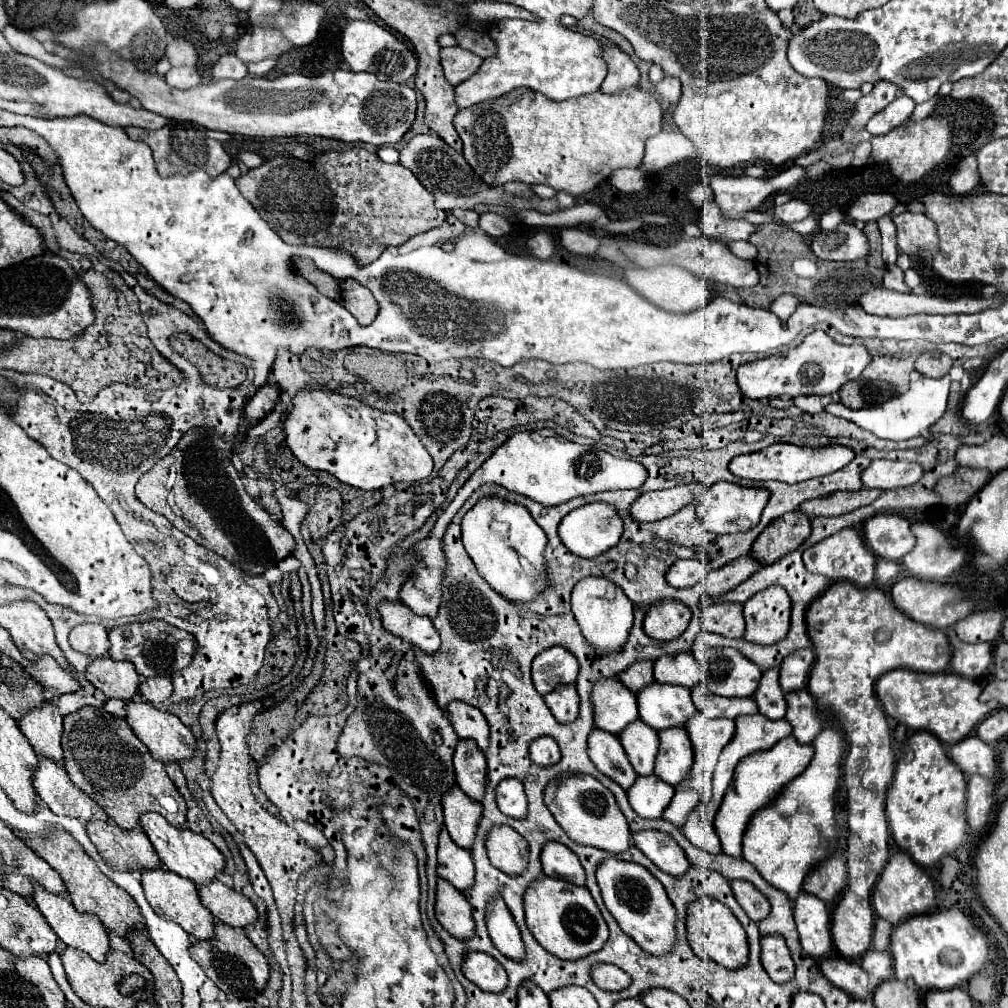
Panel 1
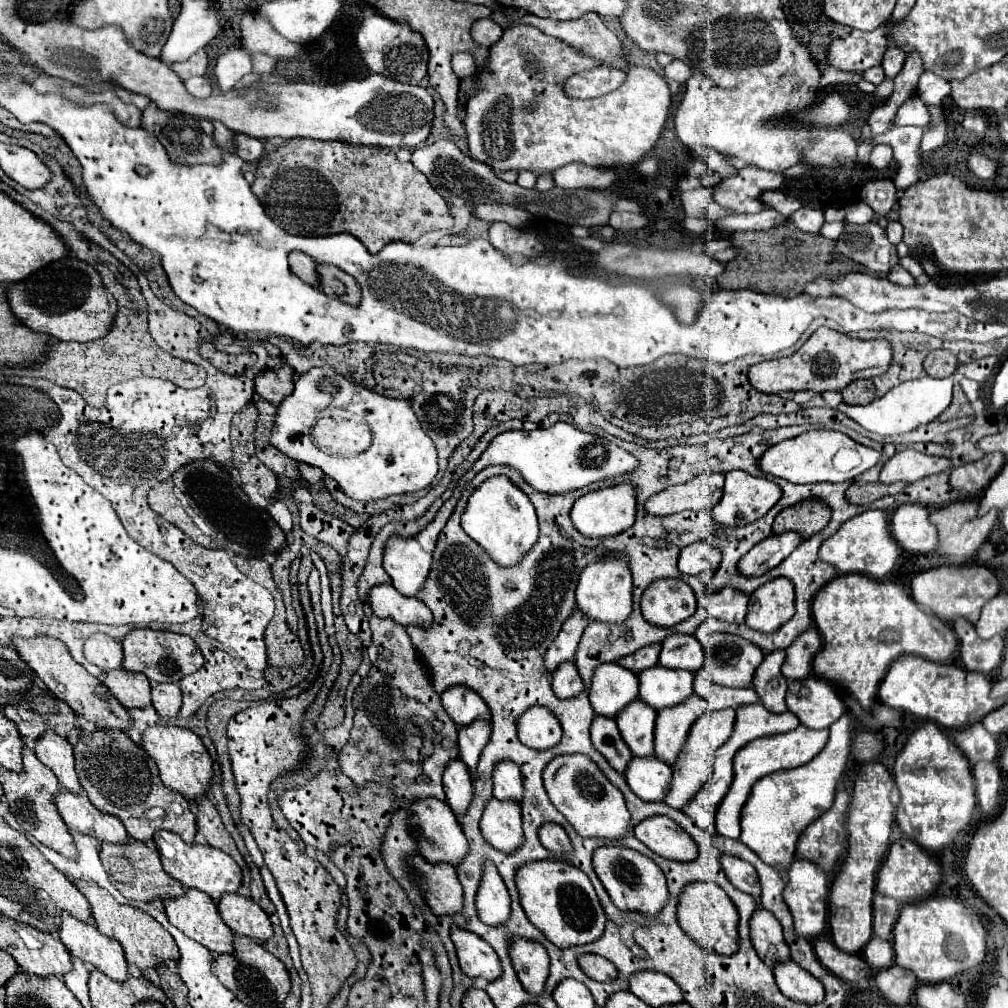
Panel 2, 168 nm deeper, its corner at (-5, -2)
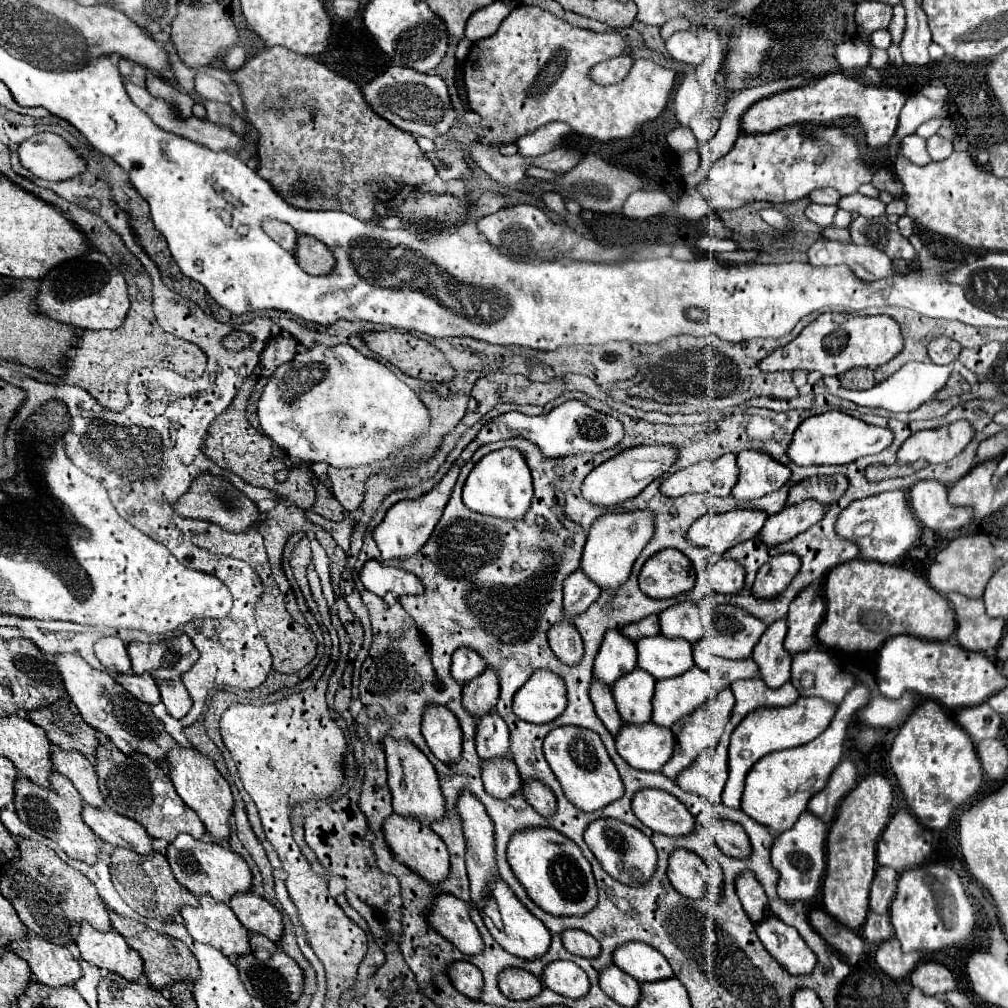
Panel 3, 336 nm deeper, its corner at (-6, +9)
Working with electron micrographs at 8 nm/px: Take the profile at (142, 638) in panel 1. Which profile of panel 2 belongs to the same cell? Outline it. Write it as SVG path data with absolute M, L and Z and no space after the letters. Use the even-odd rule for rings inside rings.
M136 628L122 640L124 668L132 672L142 672L150 682L172 682L178 684L180 678L196 672L204 664L204 656L190 636L176 632L160 632L150 628Z

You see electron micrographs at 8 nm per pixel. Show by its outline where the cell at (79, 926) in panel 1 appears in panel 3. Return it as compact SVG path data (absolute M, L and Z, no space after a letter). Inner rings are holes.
M81 923L77 947L87 963L117 973L127 981L137 981L143 975L141 955L133 951L117 931L99 933L89 923Z

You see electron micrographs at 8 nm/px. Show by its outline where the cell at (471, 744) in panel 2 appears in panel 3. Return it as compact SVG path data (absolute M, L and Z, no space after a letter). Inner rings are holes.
M487 667L479 679L471 679L471 683L463 685L463 705L469 709L473 717L479 717L483 713L489 713L499 695L499 679L495 675L495 669Z

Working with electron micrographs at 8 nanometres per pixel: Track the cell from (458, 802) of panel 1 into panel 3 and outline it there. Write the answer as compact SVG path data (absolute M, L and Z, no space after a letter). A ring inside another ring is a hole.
M427 705L421 733L433 755L445 763L455 763L461 755L461 727L455 715L443 705Z

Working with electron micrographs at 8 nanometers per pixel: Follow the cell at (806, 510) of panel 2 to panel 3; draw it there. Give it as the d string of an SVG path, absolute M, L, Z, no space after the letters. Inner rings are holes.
M833 475L833 477L811 477L803 483L797 483L791 487L787 505L799 503L805 499L817 499L825 505L835 503L843 493L847 491L847 477L845 475Z

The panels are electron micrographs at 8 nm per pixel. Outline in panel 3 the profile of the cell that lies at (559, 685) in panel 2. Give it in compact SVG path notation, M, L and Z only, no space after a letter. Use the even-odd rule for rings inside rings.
M555 623L549 631L549 645L553 649L553 653L567 665L575 665L581 661L583 657L583 641L579 631L575 629L573 623Z

